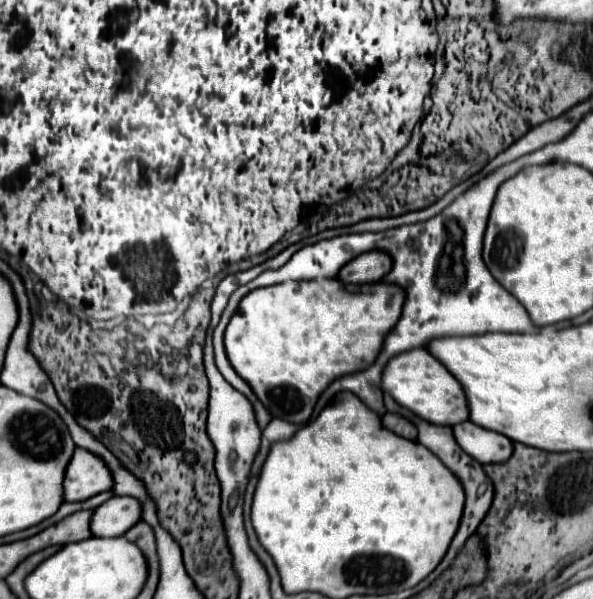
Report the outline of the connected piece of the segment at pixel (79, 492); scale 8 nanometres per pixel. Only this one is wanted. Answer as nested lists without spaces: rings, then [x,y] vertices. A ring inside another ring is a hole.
[[[77,448],[65,474],[65,500],[81,502],[99,492],[111,490],[111,484],[115,484],[111,476],[111,470],[99,460],[99,456]]]

